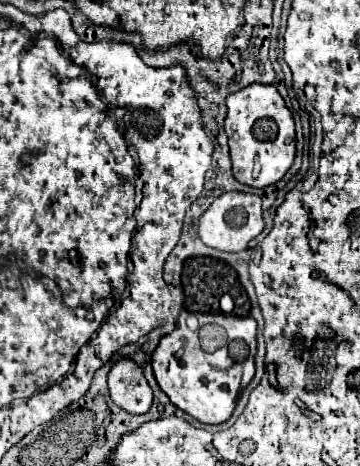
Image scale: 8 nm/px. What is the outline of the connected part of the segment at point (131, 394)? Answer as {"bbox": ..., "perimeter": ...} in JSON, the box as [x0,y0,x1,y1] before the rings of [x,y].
{"bbox":[108,358,152,414],"perimeter":[[[130,358],[112,366],[108,388],[112,402],[130,414],[144,414],[152,404],[152,388],[144,378],[142,368]]]}

